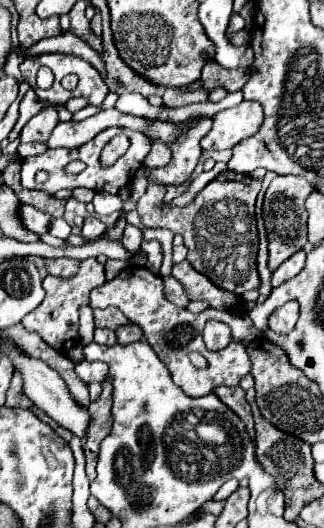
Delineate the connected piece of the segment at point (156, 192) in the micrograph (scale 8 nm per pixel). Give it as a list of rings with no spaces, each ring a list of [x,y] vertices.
[[[225,171],[199,191],[185,207],[162,207],[160,188],[163,186],[149,182],[145,194],[137,202],[137,213],[145,227],[171,229],[173,233],[183,235],[183,243],[189,249],[189,263],[223,291],[243,295],[245,291],[257,289],[259,277],[255,259],[259,243],[255,227],[255,199],[261,191],[261,181],[253,181],[249,175],[237,175],[235,171]]]

